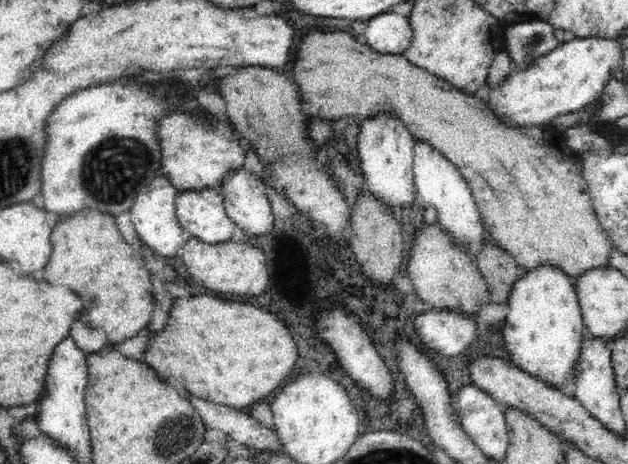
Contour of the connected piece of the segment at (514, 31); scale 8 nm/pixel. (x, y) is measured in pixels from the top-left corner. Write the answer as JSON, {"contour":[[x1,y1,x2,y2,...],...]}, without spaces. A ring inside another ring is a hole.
{"contour":[[528,20,506,24,505,48,512,57,514,68,521,69,535,58,554,50,560,43,554,32,556,29,548,21]]}

